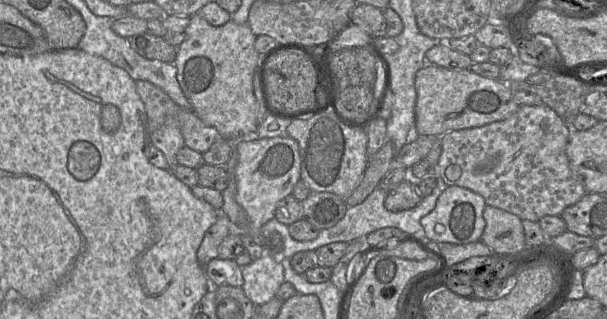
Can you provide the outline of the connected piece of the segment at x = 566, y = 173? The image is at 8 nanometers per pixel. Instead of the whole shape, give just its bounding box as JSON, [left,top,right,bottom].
[438,105,587,222]

